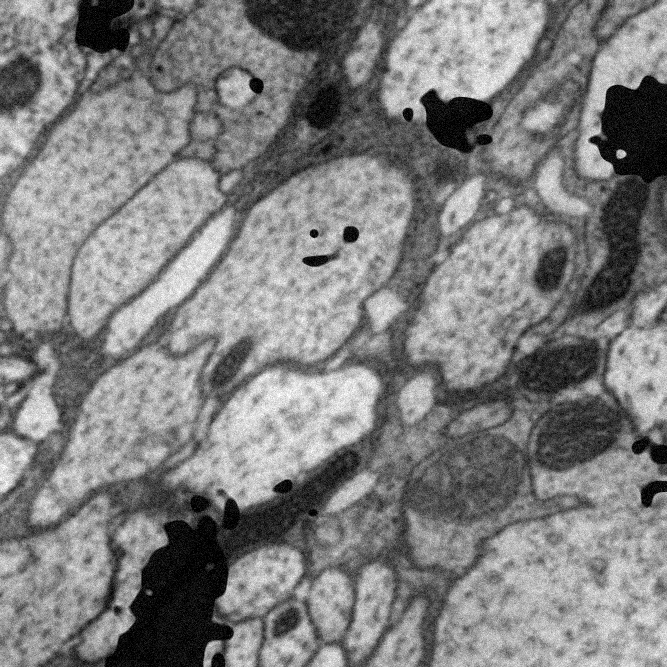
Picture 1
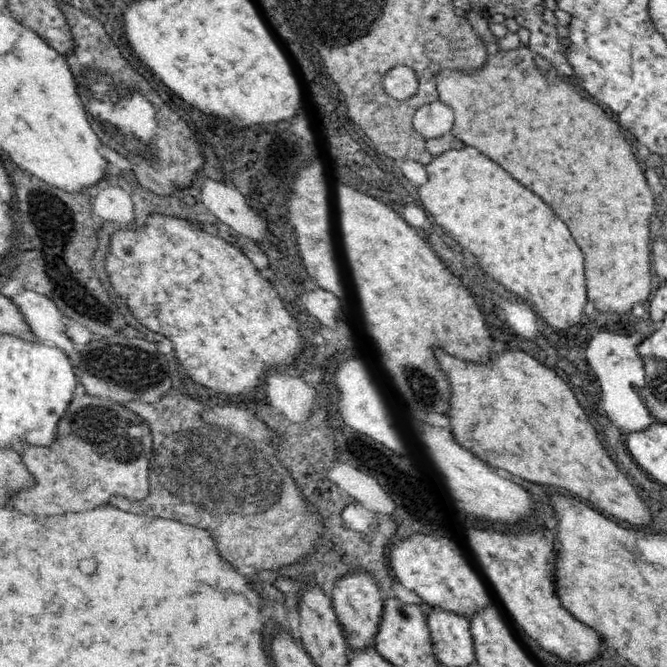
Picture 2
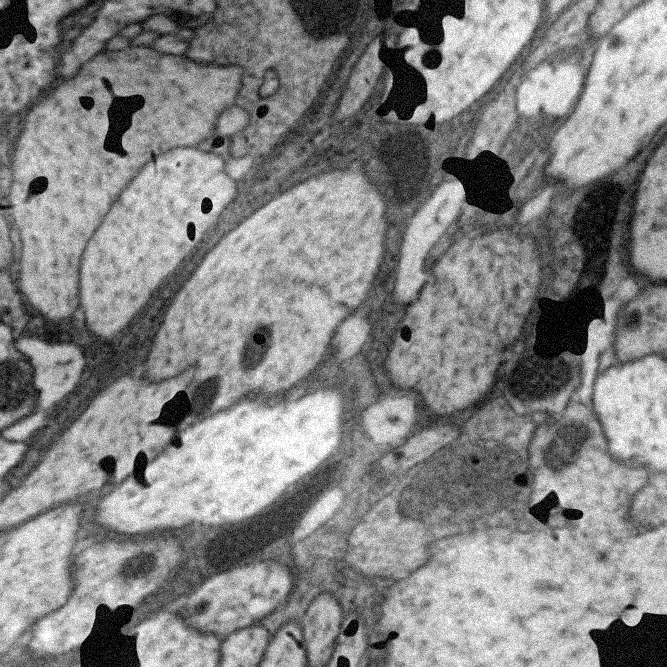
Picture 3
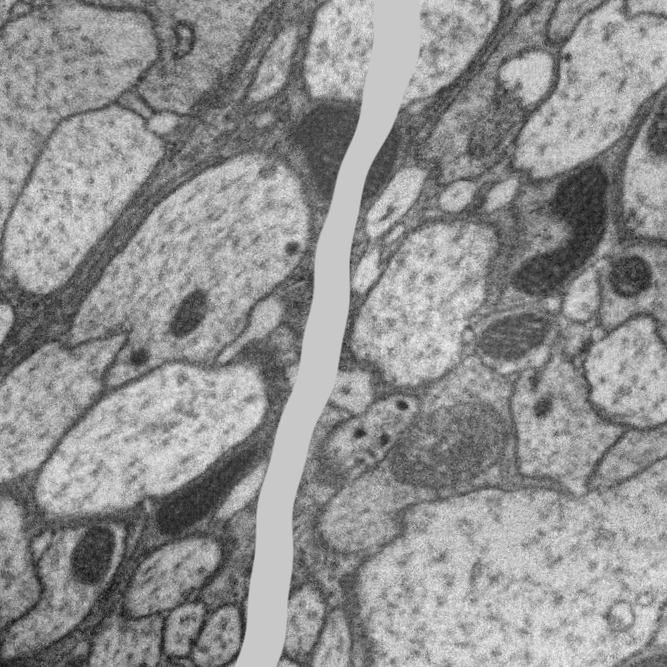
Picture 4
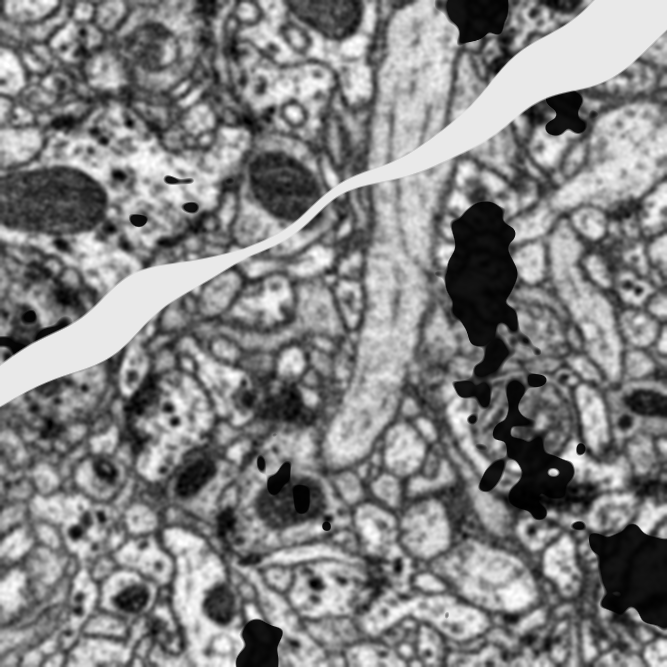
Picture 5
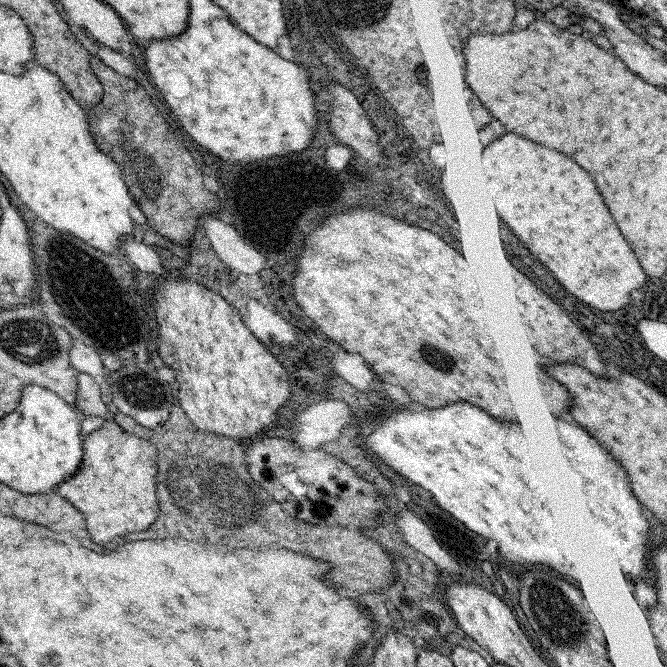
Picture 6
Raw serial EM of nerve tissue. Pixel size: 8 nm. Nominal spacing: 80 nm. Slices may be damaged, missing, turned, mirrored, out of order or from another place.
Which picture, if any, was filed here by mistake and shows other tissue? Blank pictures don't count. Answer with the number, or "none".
5

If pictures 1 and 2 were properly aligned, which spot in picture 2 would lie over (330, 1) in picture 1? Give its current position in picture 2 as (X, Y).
(303, 1)

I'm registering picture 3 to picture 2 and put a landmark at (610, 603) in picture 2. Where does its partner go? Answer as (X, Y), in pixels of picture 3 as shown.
(29, 587)

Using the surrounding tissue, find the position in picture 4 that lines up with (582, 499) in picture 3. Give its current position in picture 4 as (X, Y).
(566, 449)

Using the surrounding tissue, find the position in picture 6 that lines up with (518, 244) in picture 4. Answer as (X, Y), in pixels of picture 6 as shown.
(118, 299)

